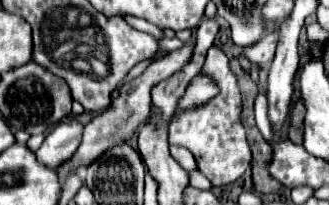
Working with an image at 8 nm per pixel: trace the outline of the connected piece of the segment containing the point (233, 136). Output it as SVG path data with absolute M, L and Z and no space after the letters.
M217 46L209 48L203 72L215 76L215 82L219 84L221 92L215 100L211 100L211 104L205 104L195 112L174 114L169 124L169 144L183 146L189 152L193 152L195 160L199 160L199 172L205 178L209 178L213 186L225 186L241 178L251 162L251 150L245 140L245 128L241 124L243 102L237 78L229 68L229 58L223 54L221 48Z

